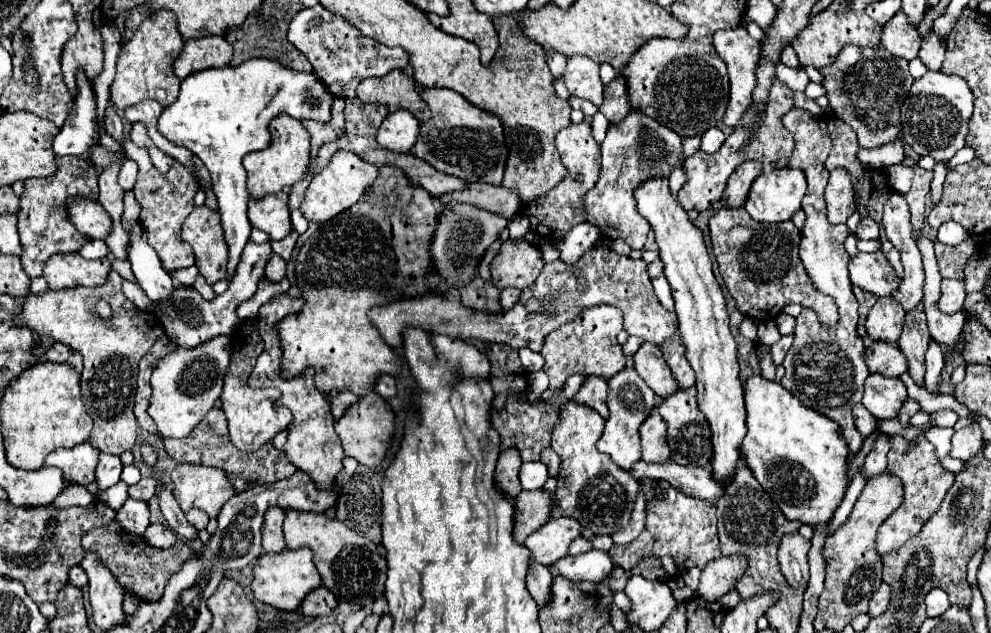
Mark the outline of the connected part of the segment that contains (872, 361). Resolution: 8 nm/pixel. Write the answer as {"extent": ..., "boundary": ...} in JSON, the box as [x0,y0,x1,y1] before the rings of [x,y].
{"extent":[865,341,907,377],"boundary":[[[879,341],[871,343],[865,349],[865,363],[871,373],[879,373],[887,377],[899,377],[901,373],[907,371],[907,363],[901,351],[895,345],[879,343]]]}

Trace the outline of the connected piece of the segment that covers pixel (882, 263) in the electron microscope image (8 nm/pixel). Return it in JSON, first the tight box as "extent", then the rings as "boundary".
{"extent":[847,251,899,295],"boundary":[[[881,251],[859,253],[851,257],[847,269],[853,285],[873,295],[891,295],[899,287],[897,275],[893,273],[893,267],[889,267],[889,261]]]}

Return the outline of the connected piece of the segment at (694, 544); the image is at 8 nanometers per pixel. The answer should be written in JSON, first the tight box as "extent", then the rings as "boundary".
{"extent":[609,479,721,571],"boundary":[[[647,479],[641,485],[641,493],[647,497],[647,525],[641,537],[637,537],[629,545],[613,545],[609,555],[613,563],[625,571],[637,565],[643,557],[673,557],[677,567],[703,569],[707,561],[721,557],[719,551],[719,535],[717,535],[717,517],[715,517],[715,503],[705,503],[703,499],[689,497],[677,491],[667,481]]]}

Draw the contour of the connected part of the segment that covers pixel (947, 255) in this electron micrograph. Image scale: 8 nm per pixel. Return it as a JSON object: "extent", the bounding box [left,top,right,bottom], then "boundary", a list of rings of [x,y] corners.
{"extent":[935,237,975,279],"boundary":[[[969,237],[963,243],[951,247],[935,243],[935,253],[939,259],[939,272],[942,278],[963,279],[963,267],[975,251],[975,241]]]}

